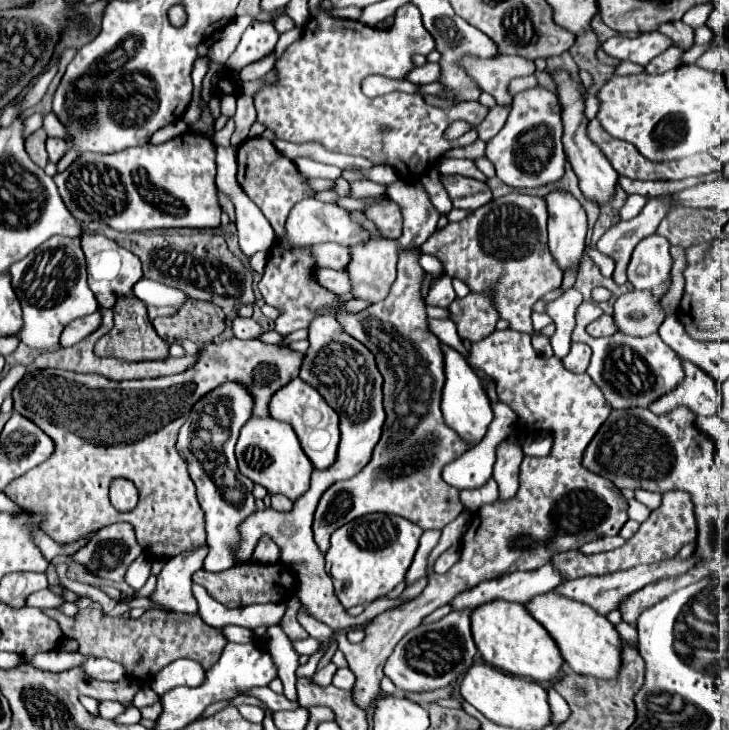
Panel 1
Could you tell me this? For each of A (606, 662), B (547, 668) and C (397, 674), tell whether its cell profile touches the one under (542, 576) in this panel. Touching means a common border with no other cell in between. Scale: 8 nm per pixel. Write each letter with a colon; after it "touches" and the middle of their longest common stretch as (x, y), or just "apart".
A: touches (537, 595)
B: touches (497, 599)
C: touches (462, 609)

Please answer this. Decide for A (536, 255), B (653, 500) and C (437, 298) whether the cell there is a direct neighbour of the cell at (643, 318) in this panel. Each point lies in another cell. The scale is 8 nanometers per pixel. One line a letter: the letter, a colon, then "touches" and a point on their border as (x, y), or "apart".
A: apart
B: apart
C: apart

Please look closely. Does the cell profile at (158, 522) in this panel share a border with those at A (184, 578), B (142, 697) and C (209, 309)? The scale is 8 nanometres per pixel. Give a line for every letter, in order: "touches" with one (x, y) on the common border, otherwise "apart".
A: touches (185, 549)
B: apart
C: touches (208, 342)

